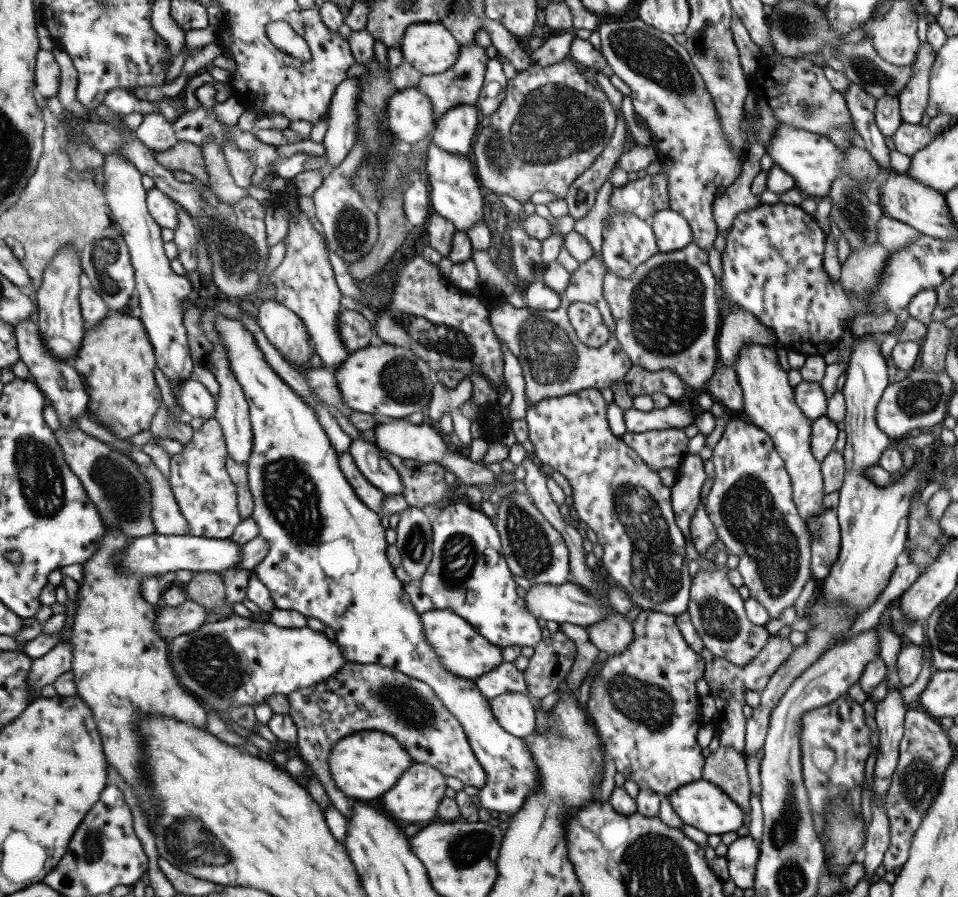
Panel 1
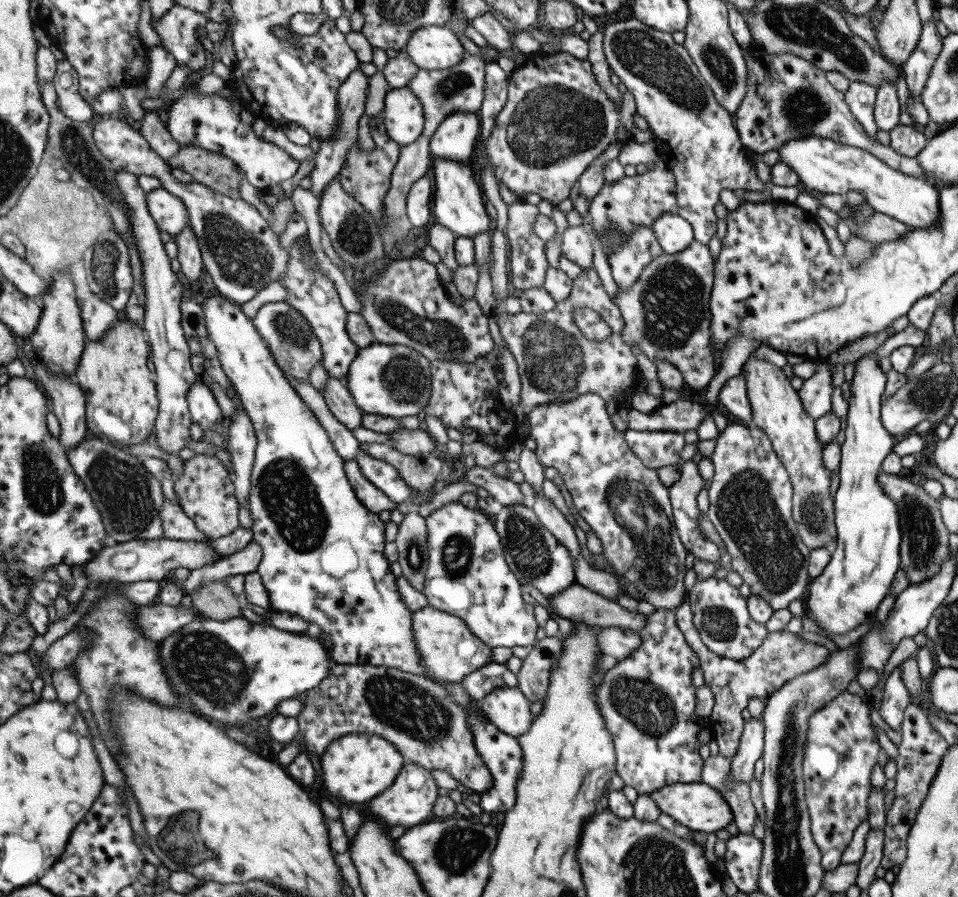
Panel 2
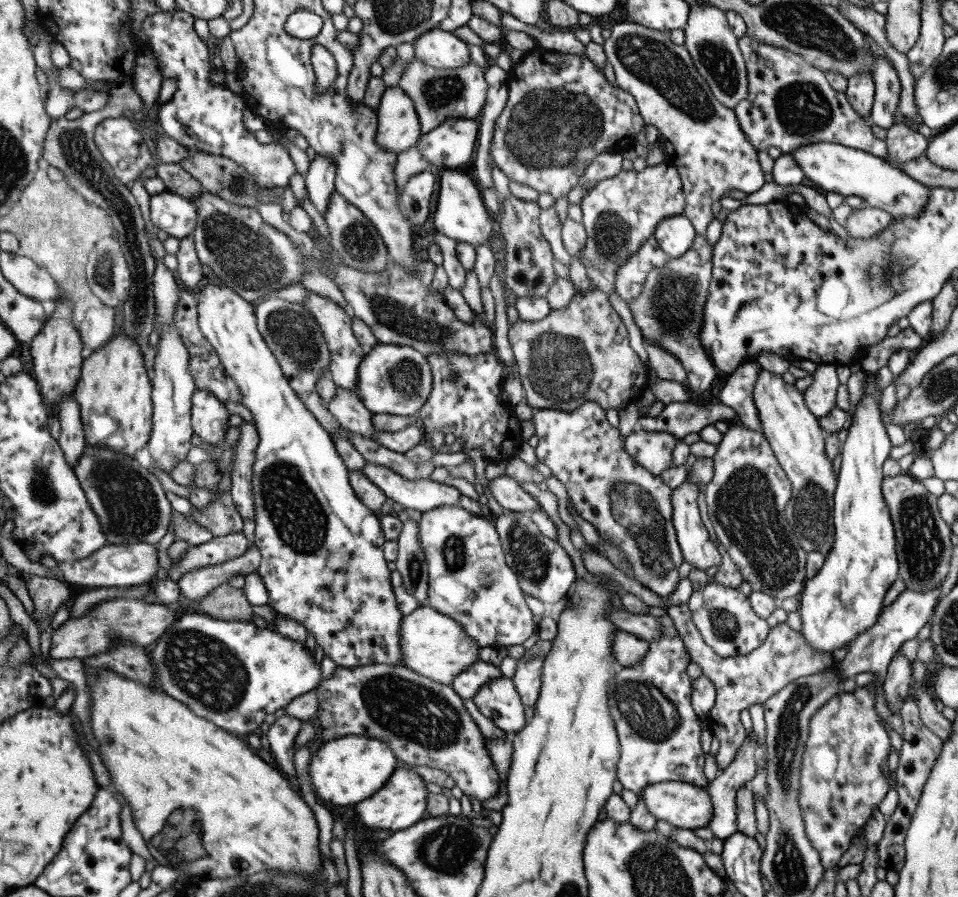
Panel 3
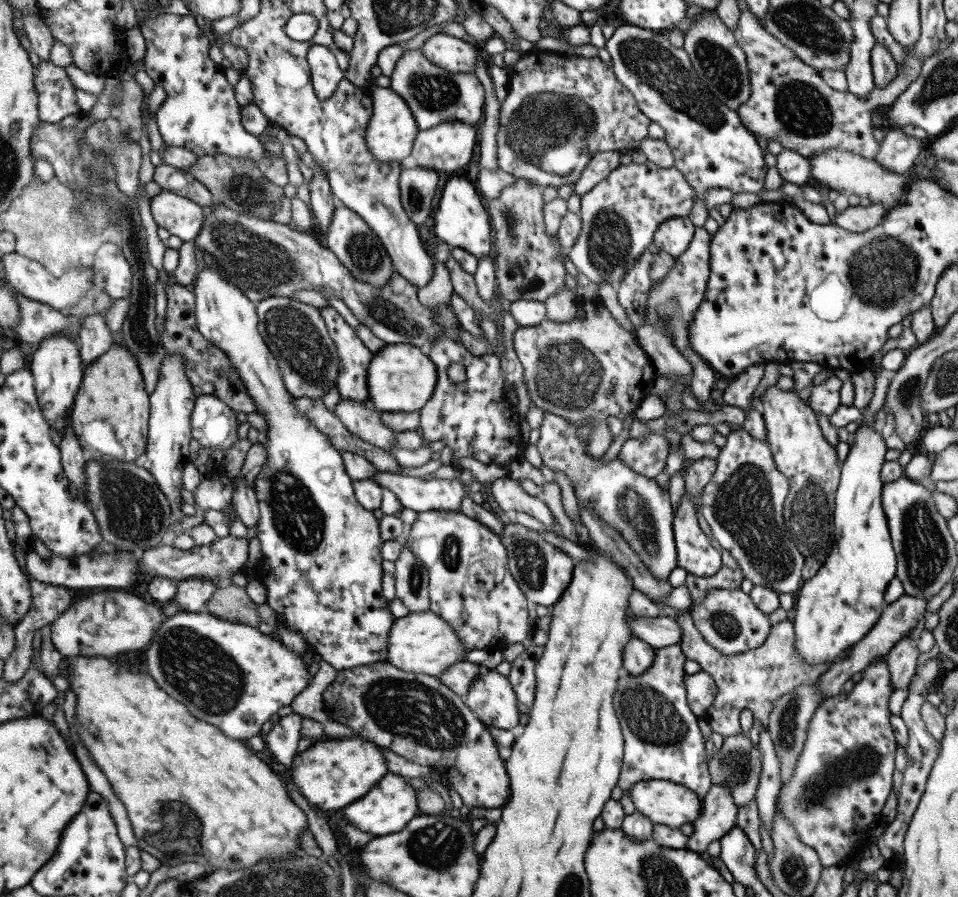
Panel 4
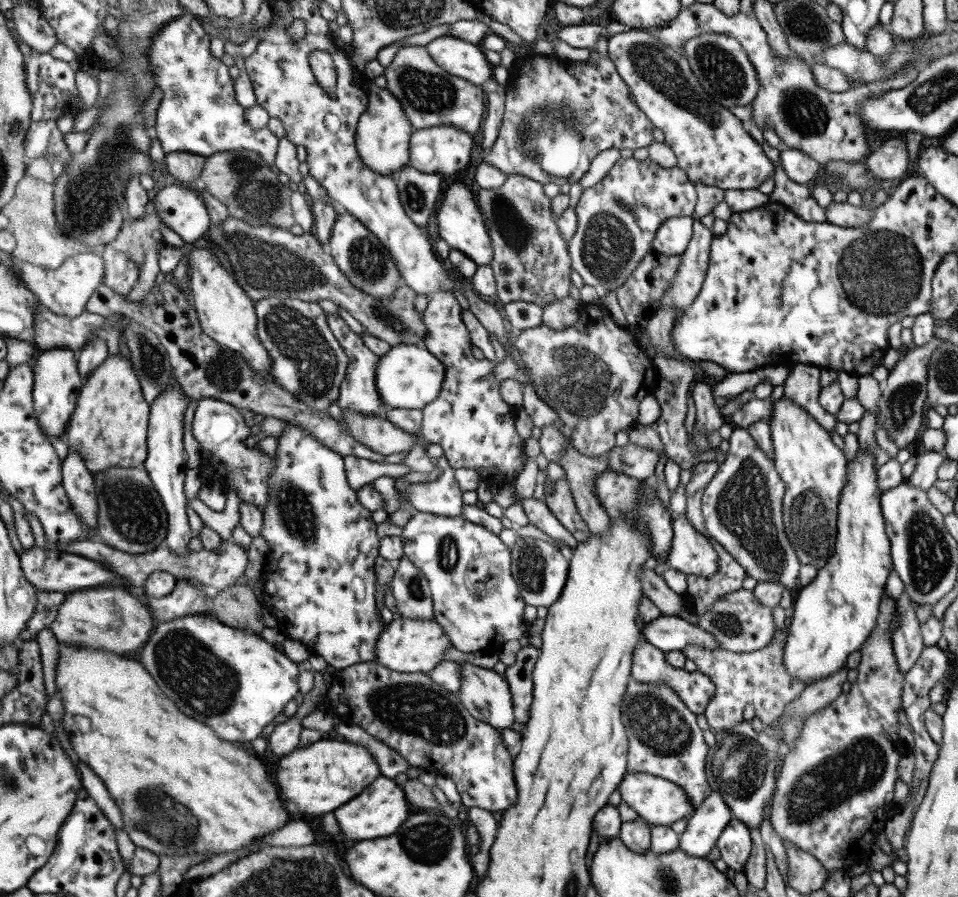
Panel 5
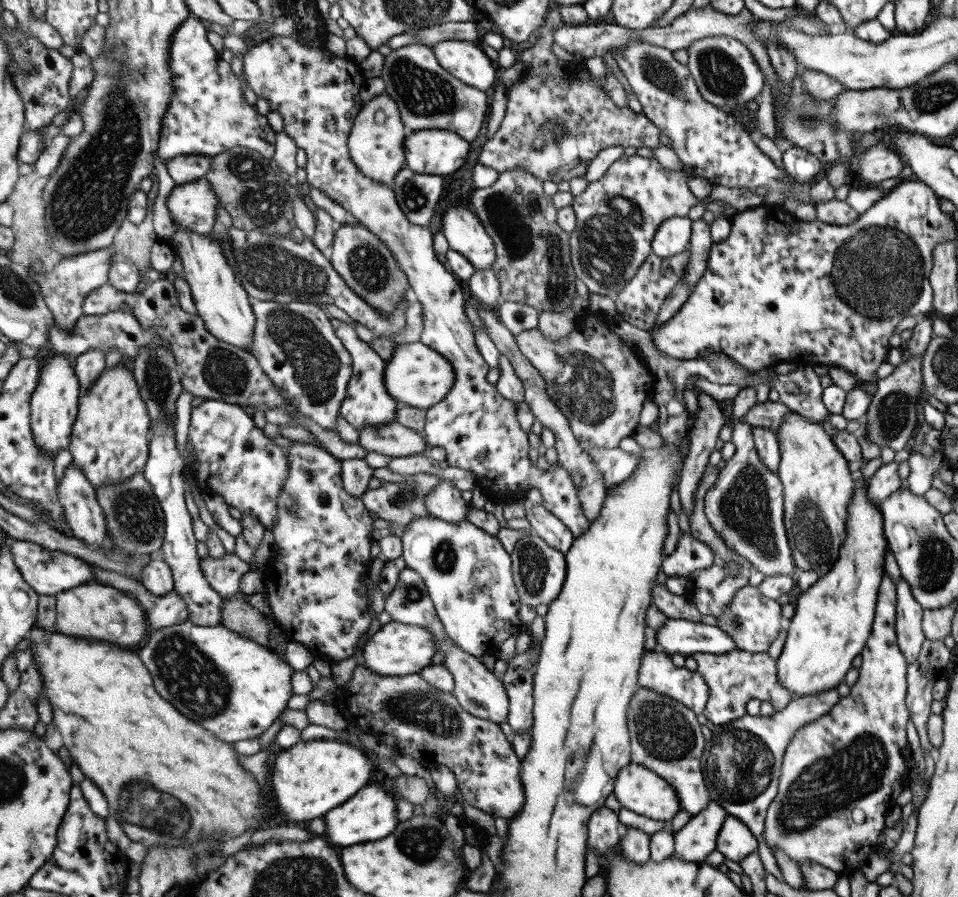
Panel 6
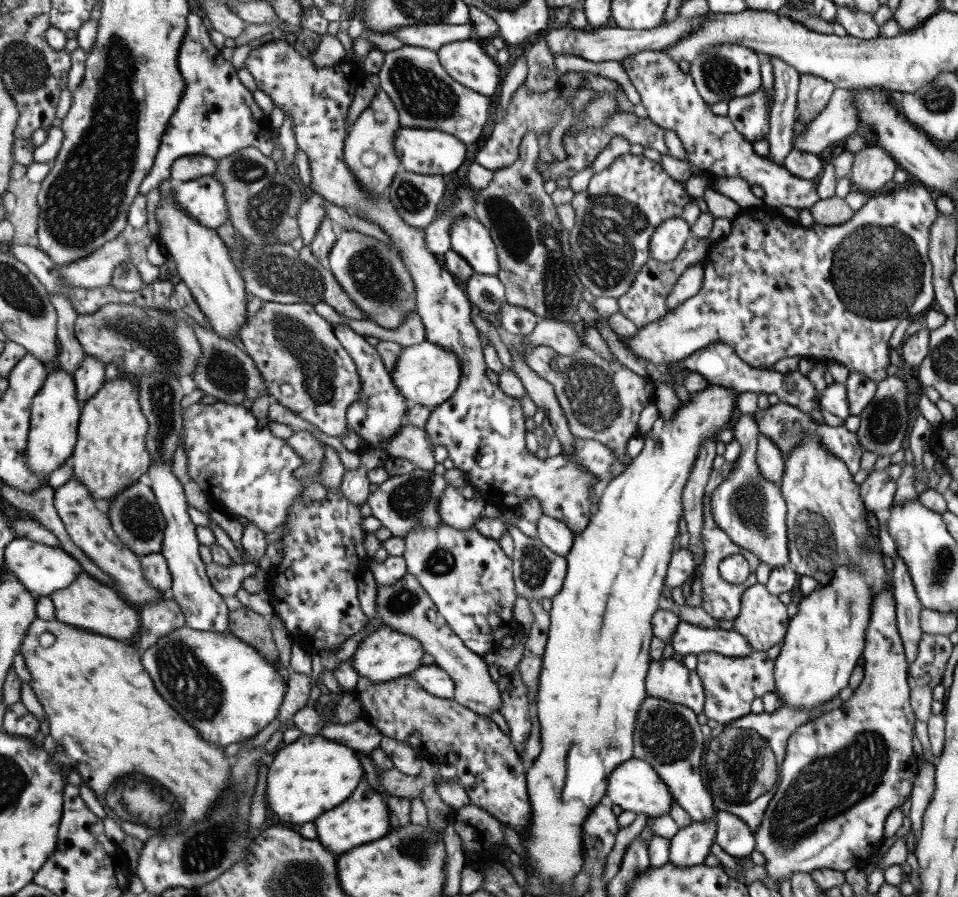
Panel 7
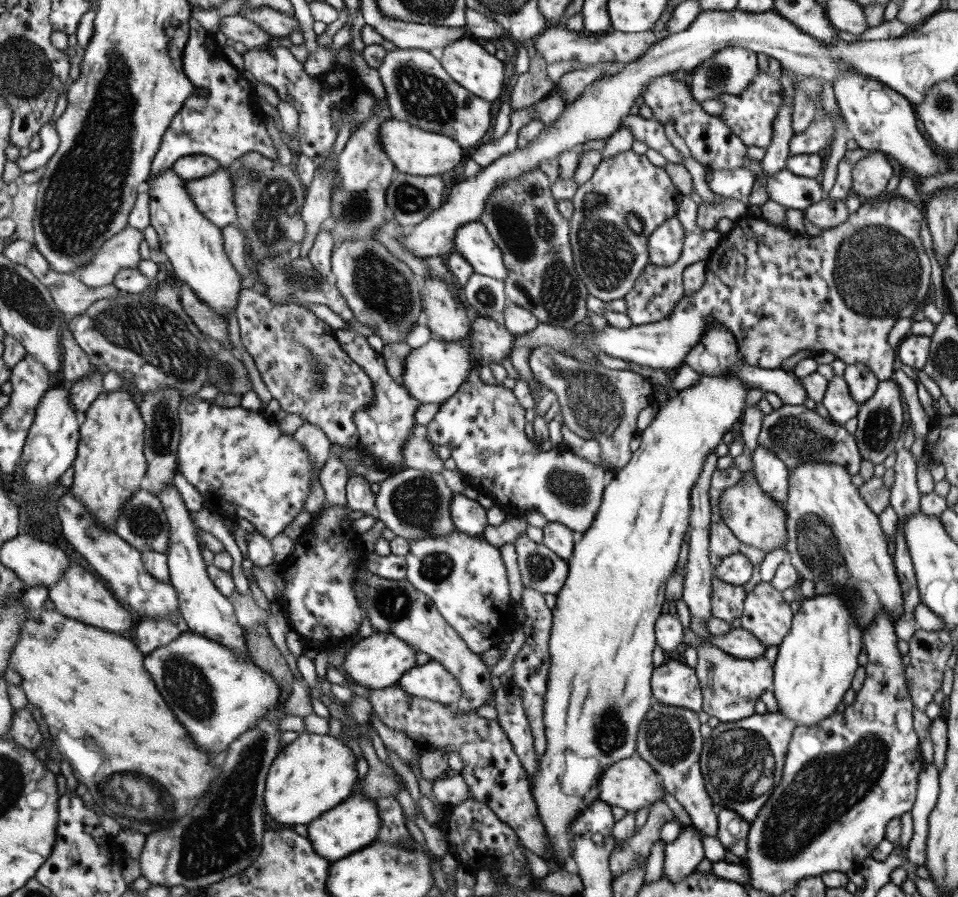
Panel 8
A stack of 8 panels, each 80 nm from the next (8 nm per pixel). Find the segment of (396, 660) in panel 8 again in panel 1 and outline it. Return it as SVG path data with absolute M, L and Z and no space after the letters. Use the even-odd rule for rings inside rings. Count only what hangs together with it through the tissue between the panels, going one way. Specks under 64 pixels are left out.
M431 609L422 614L427 642L436 652L446 671L464 679L481 677L502 662L500 648L492 645L466 620L447 609Z

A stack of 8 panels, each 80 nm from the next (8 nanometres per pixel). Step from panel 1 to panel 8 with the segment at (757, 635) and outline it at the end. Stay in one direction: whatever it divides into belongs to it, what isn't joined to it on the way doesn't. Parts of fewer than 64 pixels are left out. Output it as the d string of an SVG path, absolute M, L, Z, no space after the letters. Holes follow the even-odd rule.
M759 582L746 592L739 616L740 628L751 633L764 646L778 645L789 631L791 620L789 605L781 599L781 592L775 590L769 582Z

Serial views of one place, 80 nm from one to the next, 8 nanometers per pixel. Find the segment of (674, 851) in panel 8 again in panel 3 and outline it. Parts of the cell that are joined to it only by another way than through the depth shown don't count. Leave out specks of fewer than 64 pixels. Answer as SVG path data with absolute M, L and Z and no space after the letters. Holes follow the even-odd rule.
M749 731L742 745L736 750L731 762L722 769L719 776L716 776L714 780L705 786L712 804L712 816L707 827L703 828L710 830L715 839L725 840L731 836L731 834L738 832L736 830L735 814L736 790L739 789L742 784L748 783L756 775L755 753L759 747L760 744L758 743L756 734L753 731Z

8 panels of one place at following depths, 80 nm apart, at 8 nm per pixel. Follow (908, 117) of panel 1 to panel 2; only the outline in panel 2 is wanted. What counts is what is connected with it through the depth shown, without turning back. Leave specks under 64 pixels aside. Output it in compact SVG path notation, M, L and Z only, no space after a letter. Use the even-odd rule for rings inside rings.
M931 17L925 25L921 25L922 29L913 52L901 64L908 94L915 98L915 102L920 100L928 72L941 50L942 40L935 35L935 21Z

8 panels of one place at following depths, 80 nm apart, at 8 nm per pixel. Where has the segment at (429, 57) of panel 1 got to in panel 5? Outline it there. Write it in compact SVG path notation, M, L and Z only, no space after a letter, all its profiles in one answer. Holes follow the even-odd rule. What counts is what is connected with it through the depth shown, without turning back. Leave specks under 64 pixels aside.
M443 35L432 39L425 47L437 66L456 77L479 86L491 79L492 66L478 44Z

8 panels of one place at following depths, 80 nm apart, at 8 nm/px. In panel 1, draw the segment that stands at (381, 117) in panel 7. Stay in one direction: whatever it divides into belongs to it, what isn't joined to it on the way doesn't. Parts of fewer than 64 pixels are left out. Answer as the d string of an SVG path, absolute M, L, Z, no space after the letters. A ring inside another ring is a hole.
M417 87L398 90L388 101L388 126L405 146L421 143L435 125L430 98Z

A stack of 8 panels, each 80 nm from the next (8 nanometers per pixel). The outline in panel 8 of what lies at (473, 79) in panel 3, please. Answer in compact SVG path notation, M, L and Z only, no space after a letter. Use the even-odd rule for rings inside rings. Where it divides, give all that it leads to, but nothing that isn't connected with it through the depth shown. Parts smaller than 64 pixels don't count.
M389 50L378 70L386 86L394 118L423 127L426 131L447 135L463 150L475 147L487 132L494 105L474 95L466 87L459 86L446 73L439 58L435 58L428 50Z

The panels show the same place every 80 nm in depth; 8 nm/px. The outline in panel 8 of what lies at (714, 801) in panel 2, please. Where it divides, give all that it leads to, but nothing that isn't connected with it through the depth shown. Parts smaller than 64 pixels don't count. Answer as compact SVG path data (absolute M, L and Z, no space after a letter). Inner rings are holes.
M639 756L618 760L602 772L598 782L598 799L611 806L619 806L625 811L650 808L656 800L663 800L664 790L657 783L656 772Z

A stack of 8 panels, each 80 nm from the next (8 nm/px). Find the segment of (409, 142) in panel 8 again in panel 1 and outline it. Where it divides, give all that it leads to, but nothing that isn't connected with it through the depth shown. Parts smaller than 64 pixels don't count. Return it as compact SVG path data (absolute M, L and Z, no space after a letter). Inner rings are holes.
M475 105L454 106L436 120L431 142L446 152L466 155L478 126Z

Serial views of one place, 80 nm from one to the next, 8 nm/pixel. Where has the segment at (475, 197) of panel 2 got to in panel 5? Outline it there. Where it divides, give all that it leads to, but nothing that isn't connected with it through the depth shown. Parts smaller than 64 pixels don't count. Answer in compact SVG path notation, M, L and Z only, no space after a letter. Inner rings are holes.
M463 184L445 186L443 198L440 199L439 210L435 213L437 220L437 234L451 249L462 252L476 265L489 264L492 257L492 244L482 217L482 211L475 206L475 198Z

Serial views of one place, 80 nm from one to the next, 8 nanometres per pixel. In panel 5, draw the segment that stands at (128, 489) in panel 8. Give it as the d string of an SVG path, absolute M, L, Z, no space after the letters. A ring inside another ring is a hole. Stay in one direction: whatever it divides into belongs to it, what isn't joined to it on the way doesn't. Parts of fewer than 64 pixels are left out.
M117 353L109 356L89 378L85 380L82 393L78 398L73 420L65 434L68 446L75 447L91 474L101 474L111 467L135 468L144 463L148 457L148 437L150 430L150 403L147 402L142 383L139 382L138 372L135 371L134 362Z

